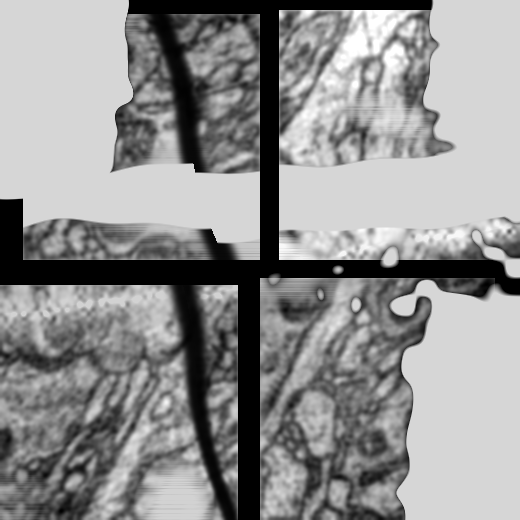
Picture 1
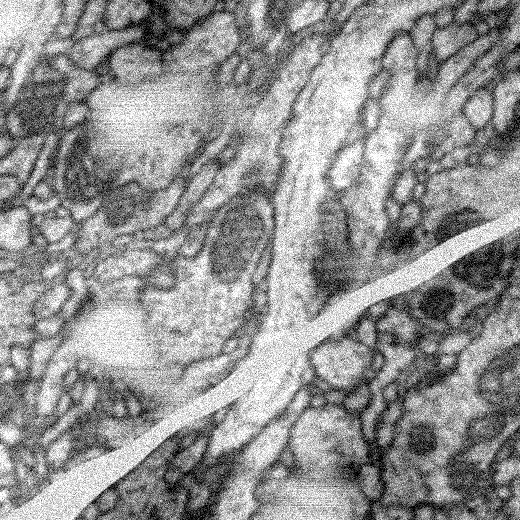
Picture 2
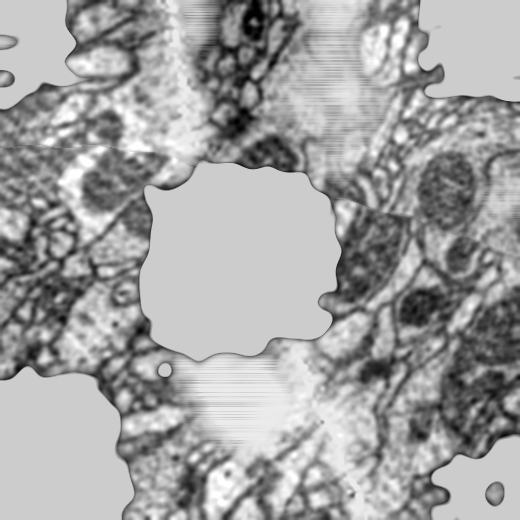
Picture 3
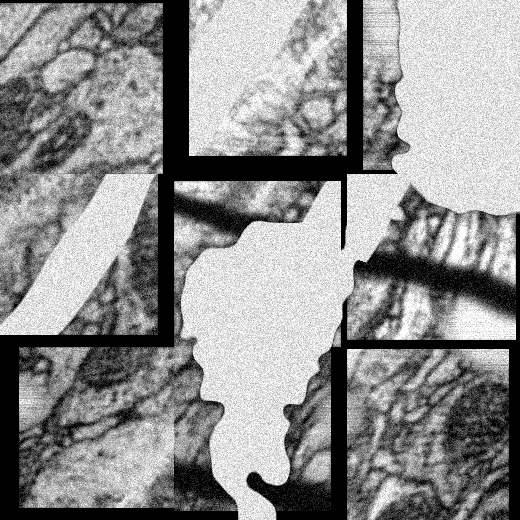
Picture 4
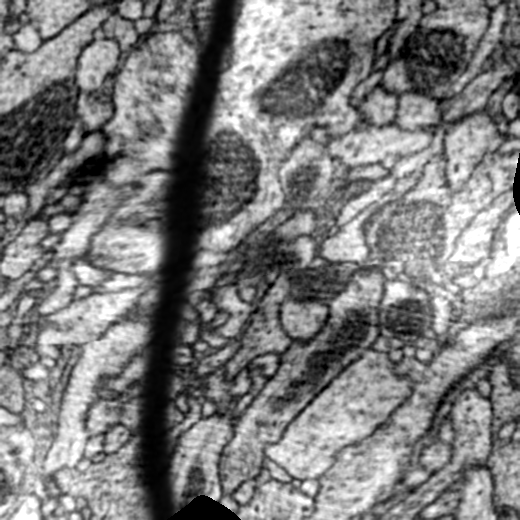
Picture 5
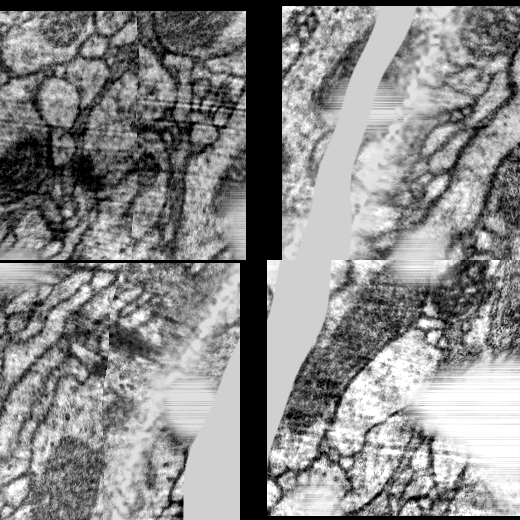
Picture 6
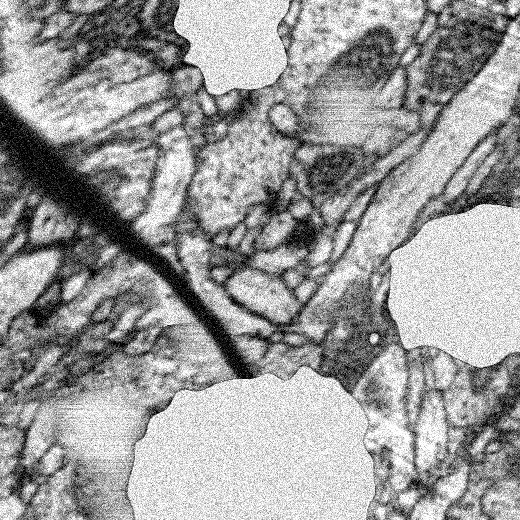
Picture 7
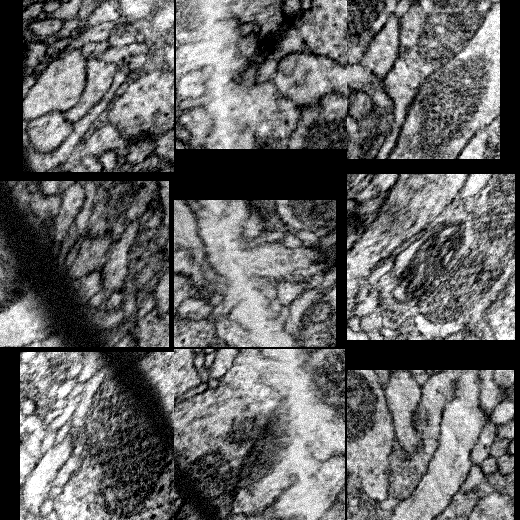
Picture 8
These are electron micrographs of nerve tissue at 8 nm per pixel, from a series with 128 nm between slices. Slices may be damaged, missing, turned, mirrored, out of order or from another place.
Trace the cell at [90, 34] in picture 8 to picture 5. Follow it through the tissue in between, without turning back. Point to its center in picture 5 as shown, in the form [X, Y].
[131, 9]

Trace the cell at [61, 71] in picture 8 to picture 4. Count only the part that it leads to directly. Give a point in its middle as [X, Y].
[66, 69]

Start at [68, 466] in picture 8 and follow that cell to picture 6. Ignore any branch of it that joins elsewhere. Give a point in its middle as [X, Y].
[17, 492]

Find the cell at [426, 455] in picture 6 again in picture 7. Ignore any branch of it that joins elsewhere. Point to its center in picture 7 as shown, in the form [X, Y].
[409, 499]

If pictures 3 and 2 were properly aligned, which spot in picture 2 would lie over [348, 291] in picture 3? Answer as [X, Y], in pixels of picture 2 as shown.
[310, 298]

